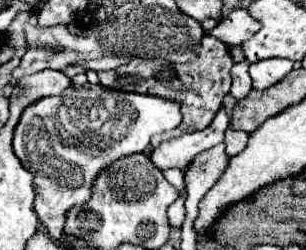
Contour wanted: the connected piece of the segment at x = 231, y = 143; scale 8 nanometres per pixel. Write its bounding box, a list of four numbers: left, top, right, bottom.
[225,128,249,156]

